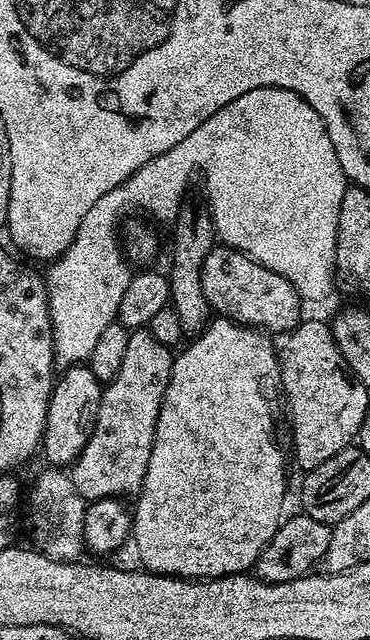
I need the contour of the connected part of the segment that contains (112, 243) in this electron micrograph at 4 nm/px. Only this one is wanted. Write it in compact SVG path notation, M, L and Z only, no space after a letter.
M284 88L249 90L249 94L241 94L241 98L217 110L213 118L201 122L201 126L197 126L189 138L177 142L173 150L145 162L145 166L138 168L124 184L118 184L109 190L109 194L101 194L89 214L85 214L81 226L77 226L71 245L56 260L50 261L48 268L51 269L45 272L45 279L56 365L70 366L90 361L93 346L97 346L97 338L101 338L105 326L116 323L119 303L133 275L132 265L121 247L121 225L132 214L143 214L139 212L148 212L152 221L174 221L179 205L188 195L187 187L195 172L199 171L207 175L205 203L215 222L216 237L226 247L235 248L261 266L281 274L281 278L288 280L304 301L323 300L337 288L337 222L341 214L341 198L345 198L349 181L341 170L341 162L337 162L337 150L333 142L329 142L325 122L296 92Z

